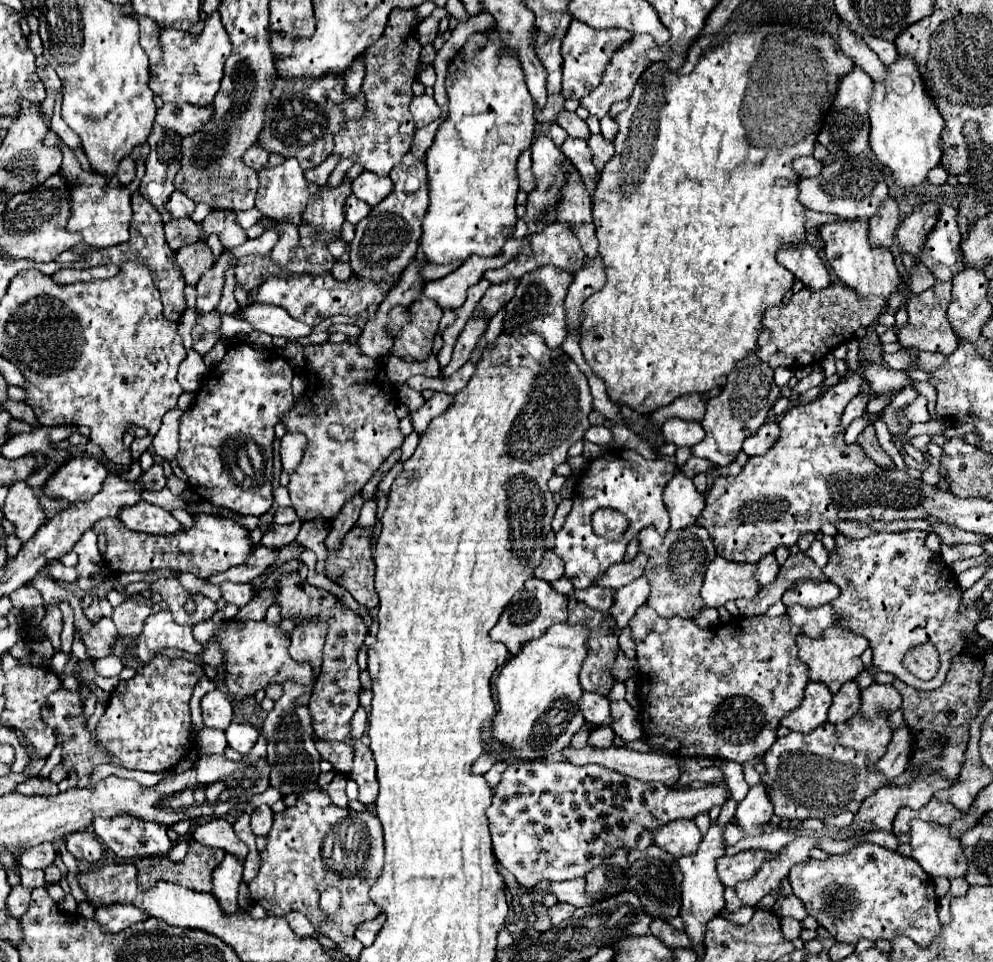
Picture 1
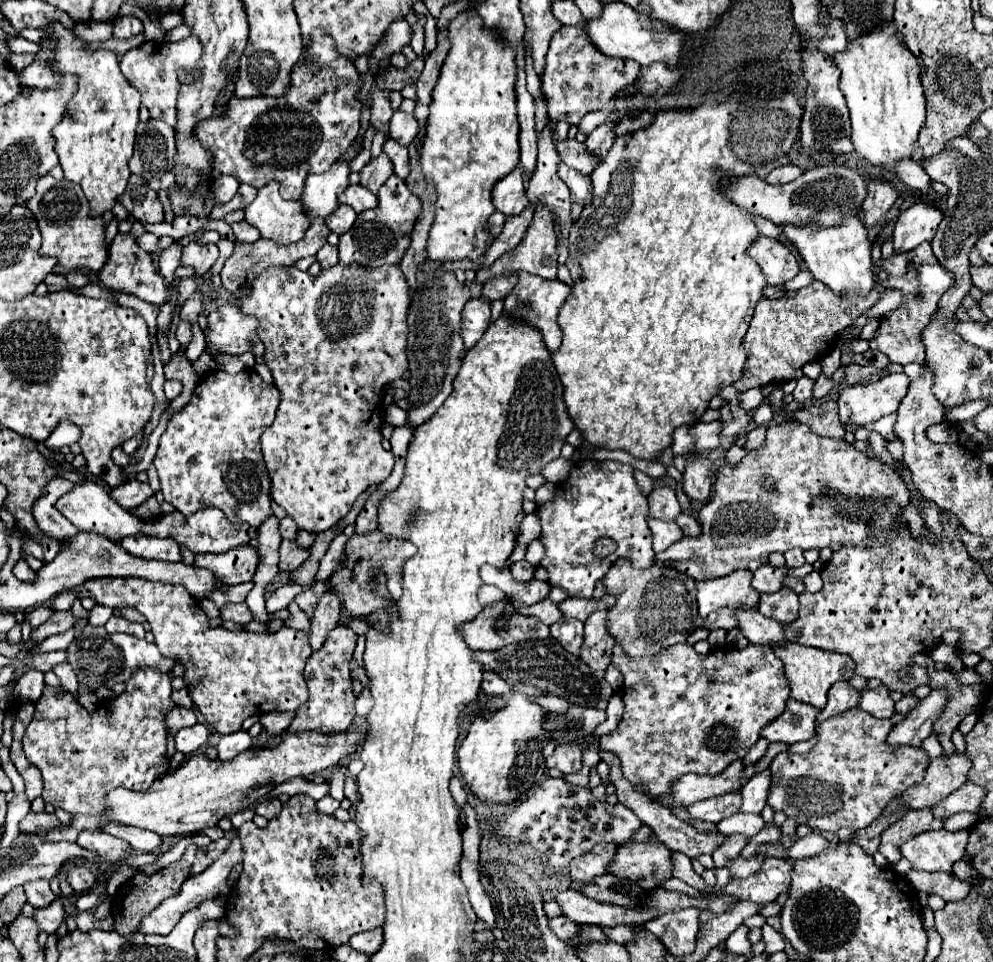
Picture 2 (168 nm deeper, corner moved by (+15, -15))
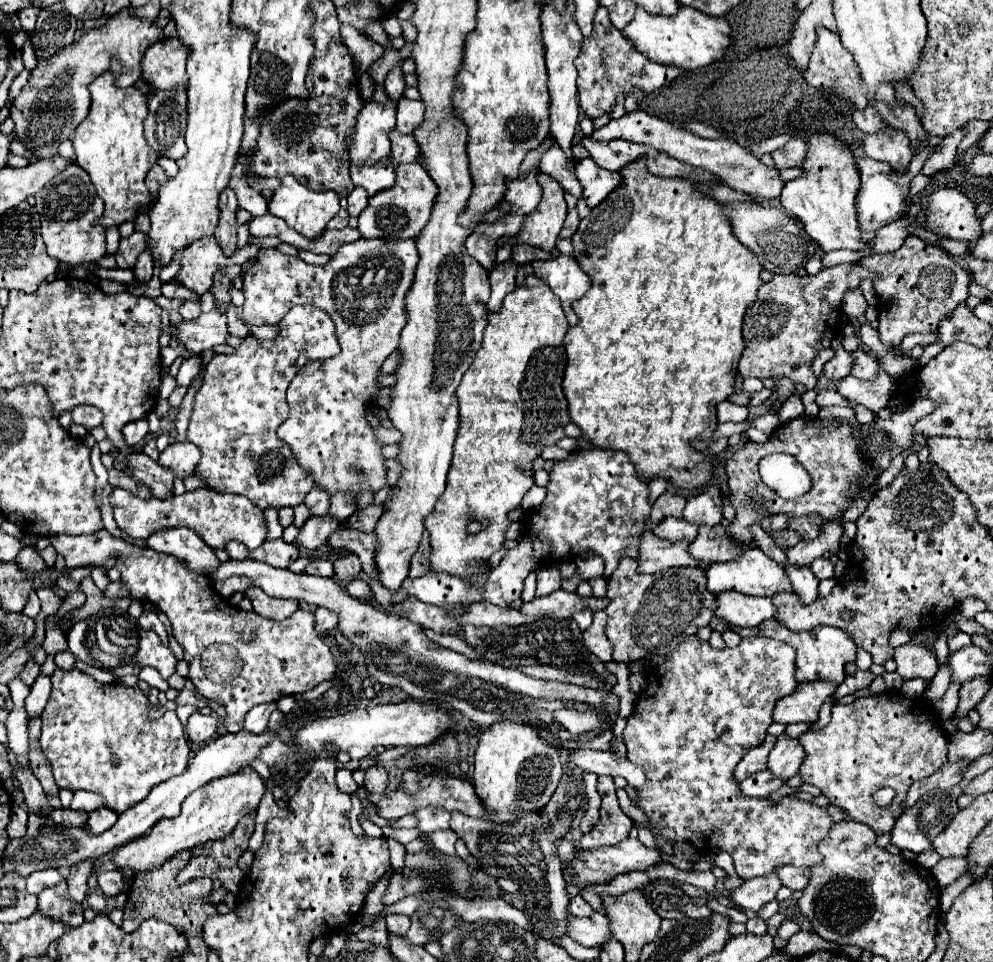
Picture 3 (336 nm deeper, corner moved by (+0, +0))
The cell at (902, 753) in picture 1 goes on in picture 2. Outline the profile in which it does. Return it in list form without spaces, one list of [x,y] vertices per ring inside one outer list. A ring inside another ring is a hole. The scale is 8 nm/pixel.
[[[932,689],[926,699],[918,701],[914,711],[910,711],[902,723],[894,725],[894,729],[888,735],[888,743],[920,747],[922,741],[932,733],[932,725],[942,715],[946,703],[948,703],[946,689]]]

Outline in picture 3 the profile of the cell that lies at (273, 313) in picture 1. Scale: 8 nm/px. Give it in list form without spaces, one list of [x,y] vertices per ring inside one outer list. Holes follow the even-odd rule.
[[[213,308],[207,314],[201,314],[199,320],[181,322],[179,326],[171,326],[171,334],[177,334],[179,342],[187,346],[187,350],[201,354],[213,346],[225,344],[229,334],[227,314]]]

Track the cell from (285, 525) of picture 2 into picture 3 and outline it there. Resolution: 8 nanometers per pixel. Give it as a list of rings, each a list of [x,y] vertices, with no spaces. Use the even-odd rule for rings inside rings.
[[[313,488],[305,496],[305,506],[311,510],[313,516],[325,516],[327,508],[329,508],[329,496],[327,496],[327,492],[319,492],[319,488]]]

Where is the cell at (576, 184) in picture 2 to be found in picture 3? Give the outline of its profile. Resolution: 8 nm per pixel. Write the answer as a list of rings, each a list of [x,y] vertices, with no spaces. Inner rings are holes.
[[[593,158],[579,160],[575,166],[575,174],[583,186],[583,200],[591,208],[597,206],[621,182],[621,176],[617,172],[597,166]]]

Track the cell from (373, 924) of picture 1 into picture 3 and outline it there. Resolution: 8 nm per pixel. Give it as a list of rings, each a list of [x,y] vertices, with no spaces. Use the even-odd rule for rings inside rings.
[[[389,914],[385,916],[385,922],[387,922],[389,934],[395,934],[395,936],[403,936],[411,926],[411,920],[403,914]]]

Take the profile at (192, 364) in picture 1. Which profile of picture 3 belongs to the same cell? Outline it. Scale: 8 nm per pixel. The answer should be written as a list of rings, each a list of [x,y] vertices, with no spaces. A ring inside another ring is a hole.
[[[199,356],[183,360],[183,364],[179,368],[179,374],[177,374],[177,384],[187,388],[193,382],[193,378],[199,374],[199,368],[201,368],[201,358]]]

